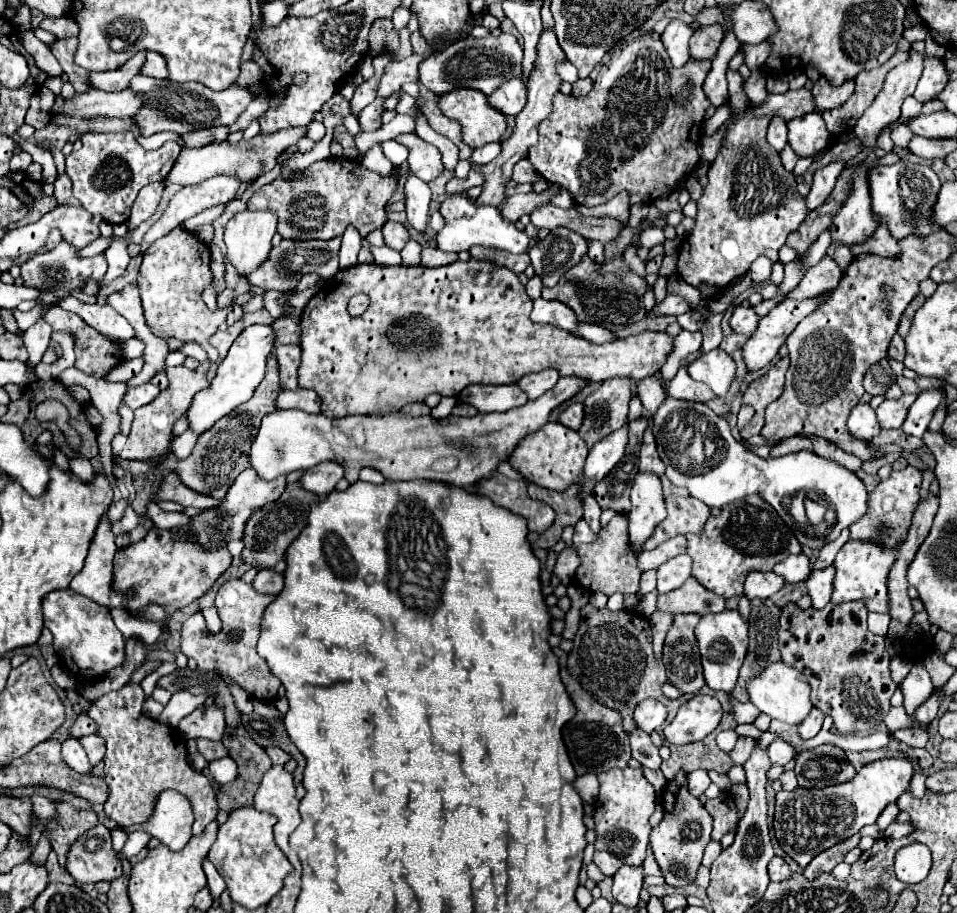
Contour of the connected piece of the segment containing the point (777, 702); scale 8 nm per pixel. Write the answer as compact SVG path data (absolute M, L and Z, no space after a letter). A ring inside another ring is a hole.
M774 662L770 666L766 666L766 670L750 680L748 684L748 692L750 692L750 702L764 714L768 714L770 718L776 718L788 726L798 726L798 722L802 722L802 718L806 718L806 714L810 714L810 710L814 708L810 702L810 686L804 678L802 672L784 666L782 662Z

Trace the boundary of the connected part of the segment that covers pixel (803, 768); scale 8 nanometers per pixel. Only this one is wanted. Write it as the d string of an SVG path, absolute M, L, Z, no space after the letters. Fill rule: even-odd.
M822 744L812 750L802 750L796 756L796 778L802 788L826 788L832 784L850 782L856 770L850 766L842 748Z

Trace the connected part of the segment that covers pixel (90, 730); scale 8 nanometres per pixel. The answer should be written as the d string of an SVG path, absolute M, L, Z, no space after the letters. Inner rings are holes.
M80 714L78 718L76 718L76 722L70 726L70 734L74 736L74 738L82 738L82 736L88 736L88 734L94 734L94 722L90 720L90 716L88 714Z

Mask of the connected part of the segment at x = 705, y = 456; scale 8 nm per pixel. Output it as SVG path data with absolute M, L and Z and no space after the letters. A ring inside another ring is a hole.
M668 396L668 400L654 414L654 436L658 442L660 458L666 464L666 476L674 486L688 488L692 498L698 498L712 510L722 510L722 506L734 500L760 494L762 500L770 502L778 516L794 530L802 546L820 550L826 542L838 538L844 528L862 518L862 514L868 510L866 484L852 470L822 458L812 450L800 450L780 458L760 458L748 452L740 440L732 436L730 424L722 416L714 414L706 404L674 400ZM800 490L822 494L826 502L836 508L836 524L828 536L818 538L814 530L810 532L804 526L800 528L798 522L790 516L790 502Z

